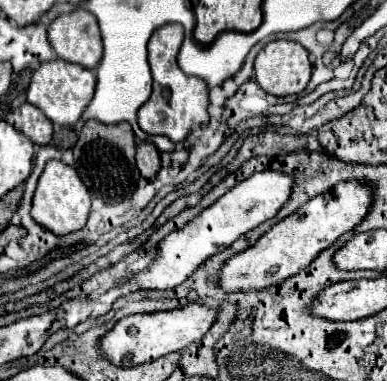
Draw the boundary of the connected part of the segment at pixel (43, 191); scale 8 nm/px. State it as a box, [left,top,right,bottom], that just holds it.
[30,160,90,236]

